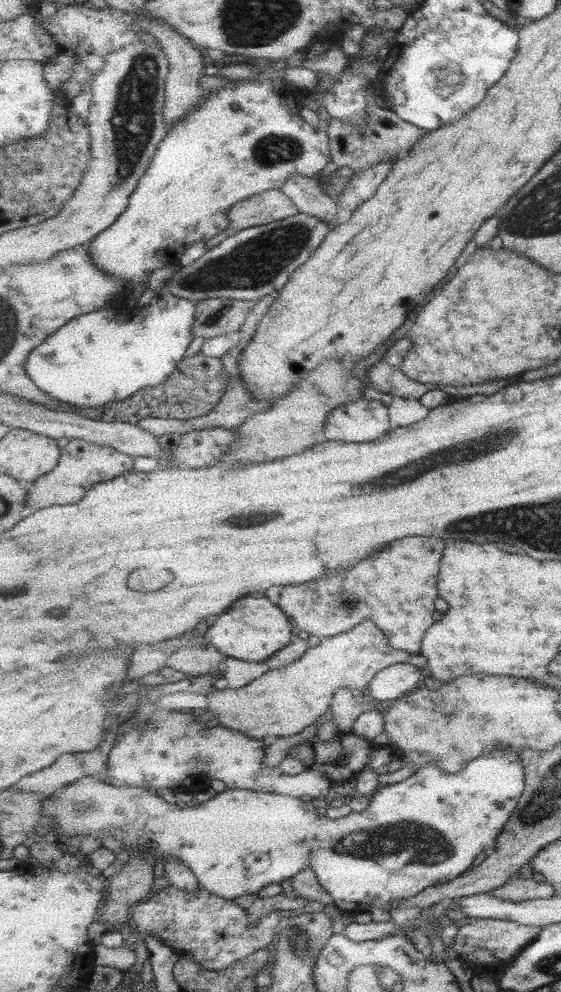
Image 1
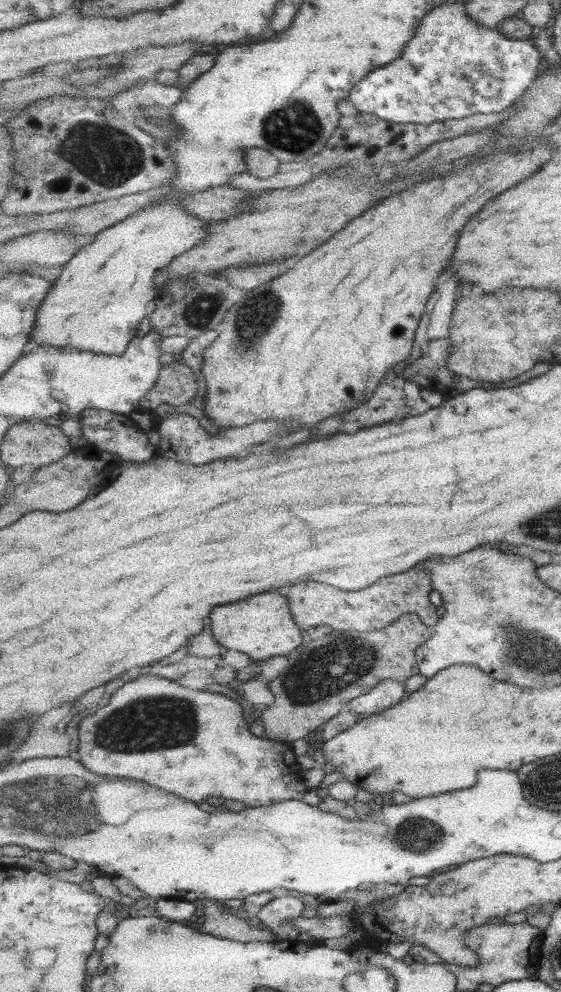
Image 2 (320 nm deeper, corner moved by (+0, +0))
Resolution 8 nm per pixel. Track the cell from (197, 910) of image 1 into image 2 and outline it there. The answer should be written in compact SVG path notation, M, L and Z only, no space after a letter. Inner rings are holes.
M283 893L260 908L257 922L273 930L278 940L295 941L301 930L292 924L292 920L303 916L306 908L300 895Z

